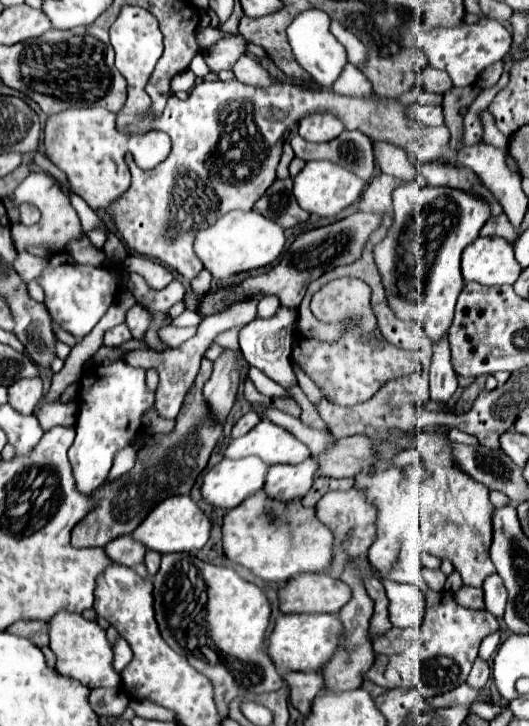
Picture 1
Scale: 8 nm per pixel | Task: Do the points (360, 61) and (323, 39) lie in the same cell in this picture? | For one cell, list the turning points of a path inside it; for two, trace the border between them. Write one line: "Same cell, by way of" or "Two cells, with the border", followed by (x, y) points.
Two cells, with the border (331, 20), (330, 31), (332, 32), (332, 35), (334, 35), (334, 37), (336, 37), (336, 39), (345, 47), (349, 59), (349, 64)

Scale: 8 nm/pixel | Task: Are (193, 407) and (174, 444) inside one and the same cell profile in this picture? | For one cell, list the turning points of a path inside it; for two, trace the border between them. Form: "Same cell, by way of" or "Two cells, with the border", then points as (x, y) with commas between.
Same cell, by way of (183, 426)

